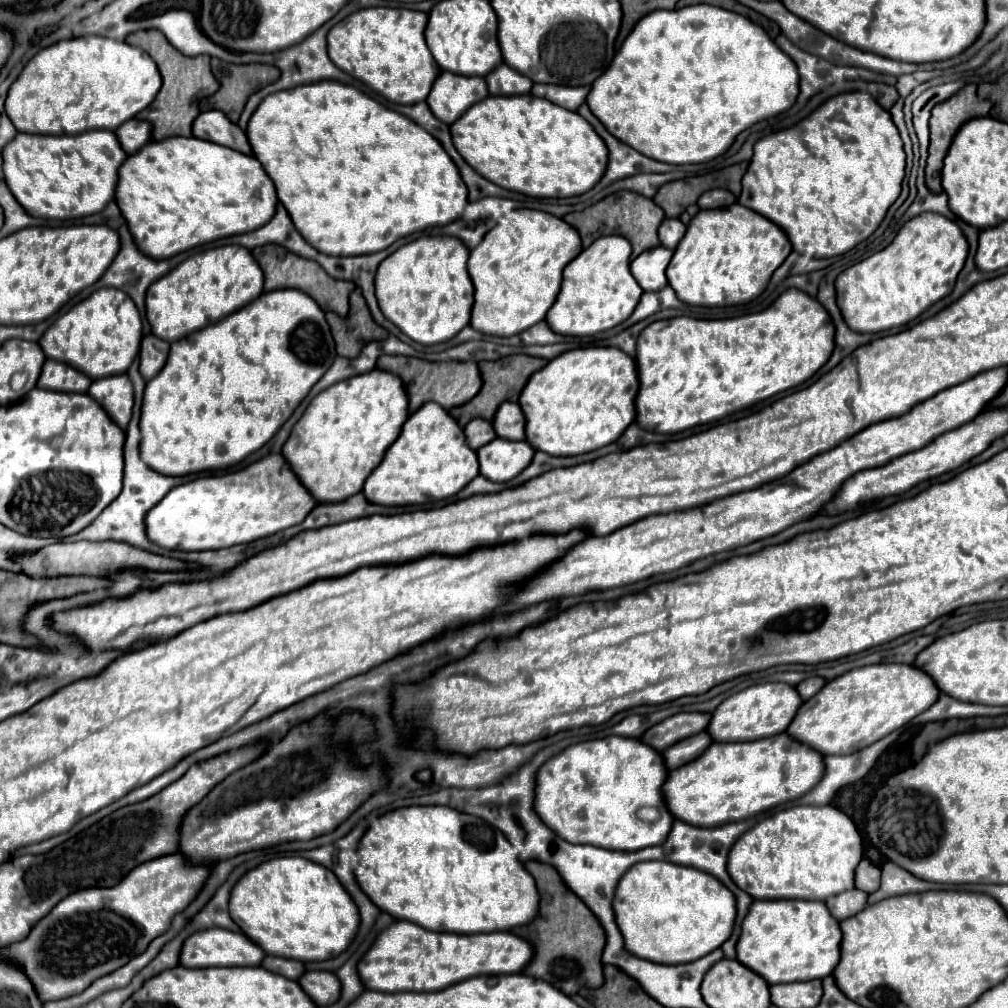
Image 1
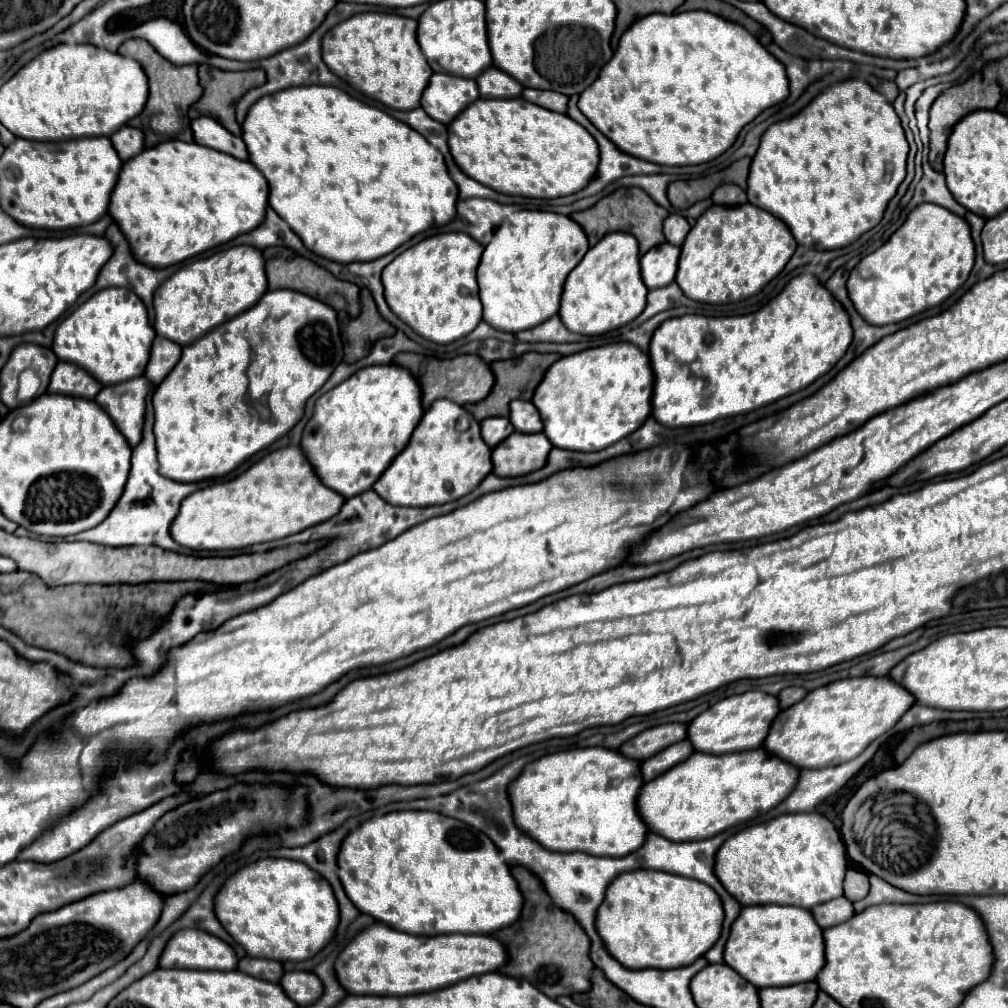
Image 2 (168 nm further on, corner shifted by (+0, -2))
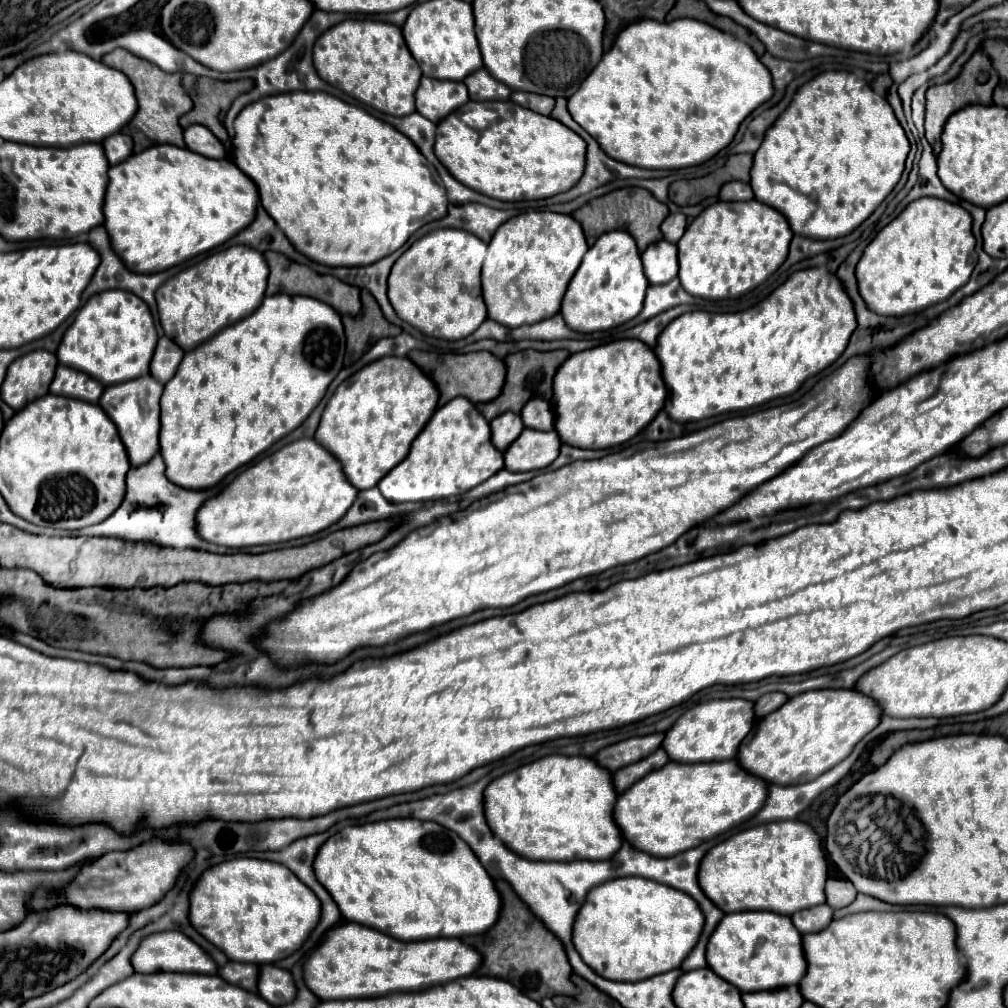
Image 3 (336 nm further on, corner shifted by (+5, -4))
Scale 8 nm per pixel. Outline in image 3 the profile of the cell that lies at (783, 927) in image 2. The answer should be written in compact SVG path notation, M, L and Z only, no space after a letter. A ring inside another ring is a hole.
M740 911L724 915L708 939L706 961L718 977L730 981L742 993L796 985L806 973L802 935L796 931L790 917L772 911Z

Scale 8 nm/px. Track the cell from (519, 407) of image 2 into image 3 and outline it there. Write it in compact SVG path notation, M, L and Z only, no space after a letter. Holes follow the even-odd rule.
M530 399L522 409L522 421L530 429L552 431L554 429L552 403L544 401L544 399ZM540 417L542 417L542 427L540 427Z

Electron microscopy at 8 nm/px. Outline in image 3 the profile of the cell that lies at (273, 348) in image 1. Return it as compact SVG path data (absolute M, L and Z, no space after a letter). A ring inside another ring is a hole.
M272 295L264 297L264 303L246 319L186 351L160 399L160 453L168 479L184 489L214 487L228 473L250 463L272 443L300 427L344 367L344 343L340 315L330 305L304 295Z

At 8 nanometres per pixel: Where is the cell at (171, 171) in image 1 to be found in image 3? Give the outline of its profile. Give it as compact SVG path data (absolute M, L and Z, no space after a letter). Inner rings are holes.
M152 145L110 167L110 183L104 199L104 227L116 255L134 273L158 273L184 263L248 227L256 215L258 189L228 159L208 159L174 145Z

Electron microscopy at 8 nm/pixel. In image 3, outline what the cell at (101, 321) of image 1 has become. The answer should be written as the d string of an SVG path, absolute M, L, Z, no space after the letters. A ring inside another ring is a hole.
M110 289L94 295L64 333L56 351L58 363L80 369L102 385L124 383L150 373L150 359L158 341L152 313L140 297L122 289Z

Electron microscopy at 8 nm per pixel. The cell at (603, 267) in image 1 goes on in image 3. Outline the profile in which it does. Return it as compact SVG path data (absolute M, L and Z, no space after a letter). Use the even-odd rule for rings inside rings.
M628 231L604 233L586 251L582 265L572 277L562 301L562 317L574 331L580 333L594 333L618 327L634 319L642 311L648 285L650 283L644 275L640 251L632 235Z

